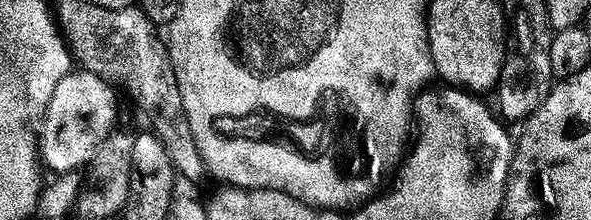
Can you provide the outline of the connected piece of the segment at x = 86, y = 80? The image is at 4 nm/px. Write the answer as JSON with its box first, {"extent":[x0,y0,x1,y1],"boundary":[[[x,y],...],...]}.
{"extent":[38,69,116,173],"boundary":[[[73,69],[58,81],[38,131],[38,155],[47,170],[63,173],[91,164],[96,147],[102,145],[115,124],[116,95],[108,87],[109,80],[83,69]]]}

